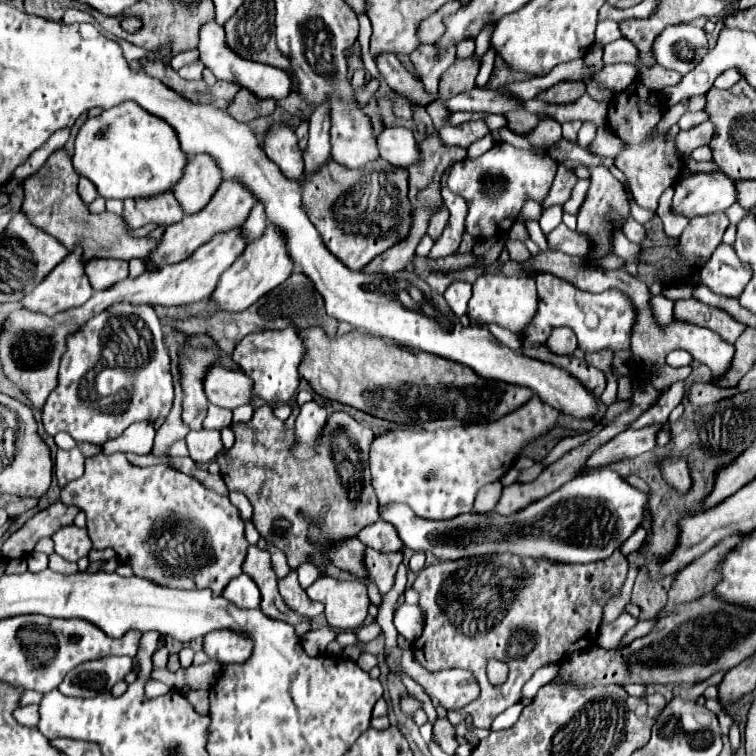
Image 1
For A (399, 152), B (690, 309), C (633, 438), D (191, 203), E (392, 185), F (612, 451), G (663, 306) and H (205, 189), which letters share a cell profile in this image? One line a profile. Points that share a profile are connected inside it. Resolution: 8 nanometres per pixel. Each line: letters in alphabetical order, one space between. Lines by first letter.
A
B
C F
D H
E
G

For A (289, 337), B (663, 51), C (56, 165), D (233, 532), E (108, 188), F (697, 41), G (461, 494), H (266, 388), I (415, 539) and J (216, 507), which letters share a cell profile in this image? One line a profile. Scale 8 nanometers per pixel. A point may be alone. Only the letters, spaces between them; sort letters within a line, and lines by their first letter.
A H
B F
C
D J
E
G
I

